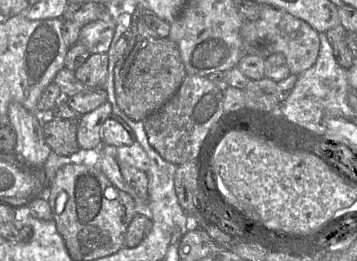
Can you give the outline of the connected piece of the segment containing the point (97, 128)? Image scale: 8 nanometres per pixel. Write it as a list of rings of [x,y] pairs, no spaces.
[[[105,102],[95,110],[81,115],[77,125],[77,142],[81,150],[93,150],[101,142],[101,127],[112,114],[112,106]]]

